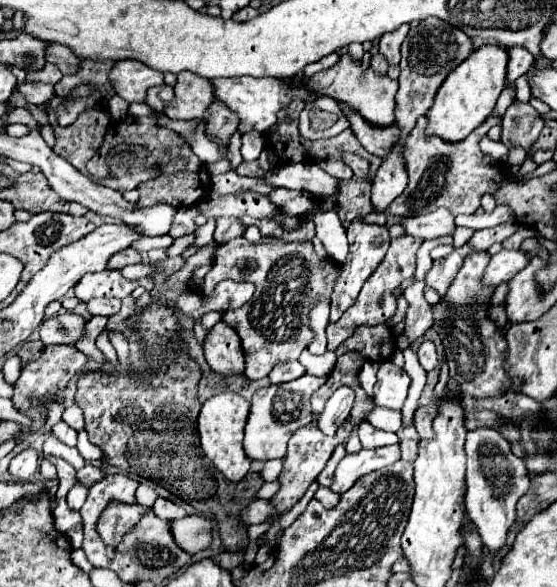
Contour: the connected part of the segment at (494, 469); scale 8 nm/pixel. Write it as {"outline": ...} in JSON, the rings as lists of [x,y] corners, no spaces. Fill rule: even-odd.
{"outline":[[[494,429],[470,431],[466,437],[466,455],[466,511],[470,521],[476,525],[482,545],[490,555],[496,557],[506,545],[506,535],[516,521],[516,503],[530,489],[528,469],[524,459],[516,457],[510,449],[510,443]]]}

